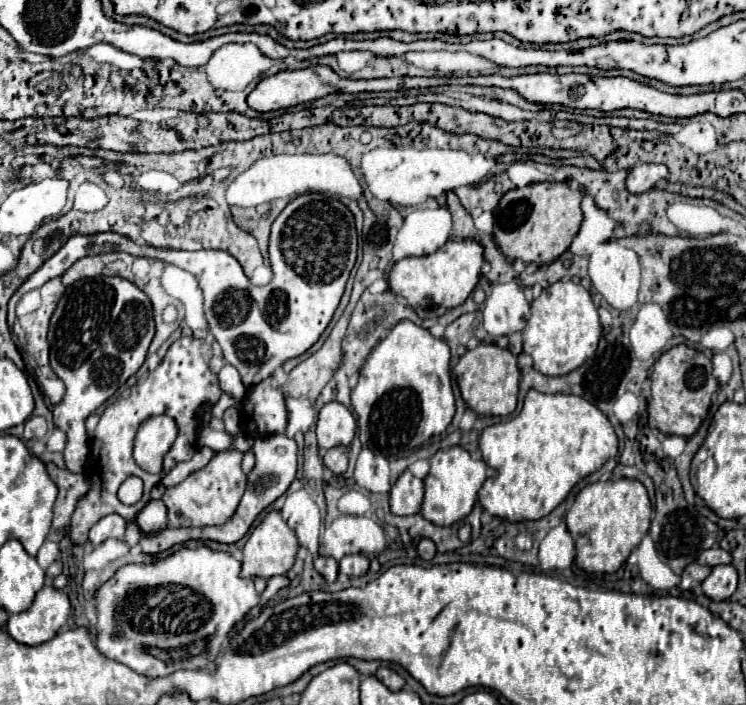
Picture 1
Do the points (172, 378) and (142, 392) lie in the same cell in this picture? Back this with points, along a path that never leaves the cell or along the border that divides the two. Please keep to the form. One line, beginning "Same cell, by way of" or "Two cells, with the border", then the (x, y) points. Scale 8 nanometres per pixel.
Same cell, by way of (163, 394)

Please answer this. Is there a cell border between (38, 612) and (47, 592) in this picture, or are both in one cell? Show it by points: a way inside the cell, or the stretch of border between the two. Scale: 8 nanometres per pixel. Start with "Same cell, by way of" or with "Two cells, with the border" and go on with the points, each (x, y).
Same cell, by way of (44, 602)

